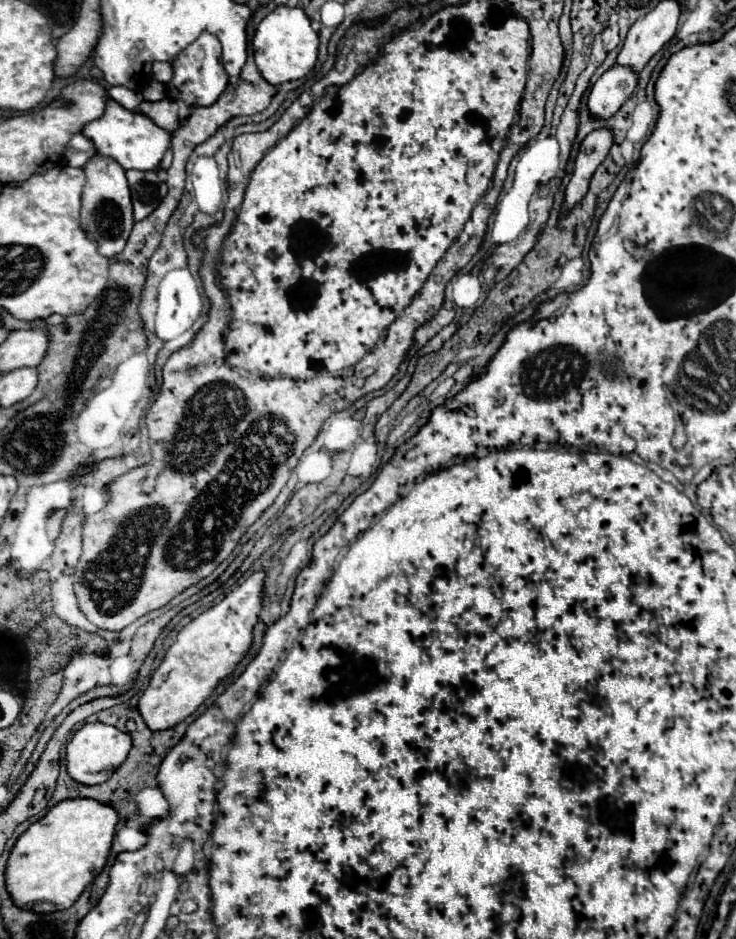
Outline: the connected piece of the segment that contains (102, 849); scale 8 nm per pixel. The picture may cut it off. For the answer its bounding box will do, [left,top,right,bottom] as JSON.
[6,798,120,914]

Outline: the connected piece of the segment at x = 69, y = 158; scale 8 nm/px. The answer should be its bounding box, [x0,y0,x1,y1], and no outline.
[64,134,96,166]

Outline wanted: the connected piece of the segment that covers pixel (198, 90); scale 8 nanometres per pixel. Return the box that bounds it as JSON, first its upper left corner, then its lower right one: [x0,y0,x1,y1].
[166,32,230,106]

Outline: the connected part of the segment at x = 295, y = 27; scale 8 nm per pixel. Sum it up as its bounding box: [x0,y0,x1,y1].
[252,6,318,86]

